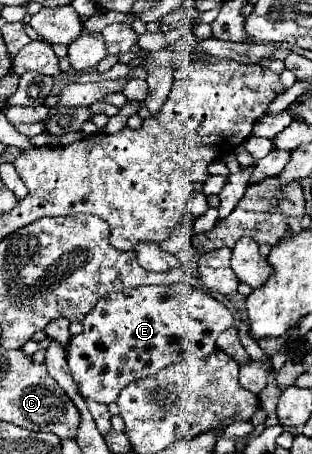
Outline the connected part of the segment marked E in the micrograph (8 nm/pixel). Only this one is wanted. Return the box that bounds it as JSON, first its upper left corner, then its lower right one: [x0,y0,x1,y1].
[65,282,233,404]

